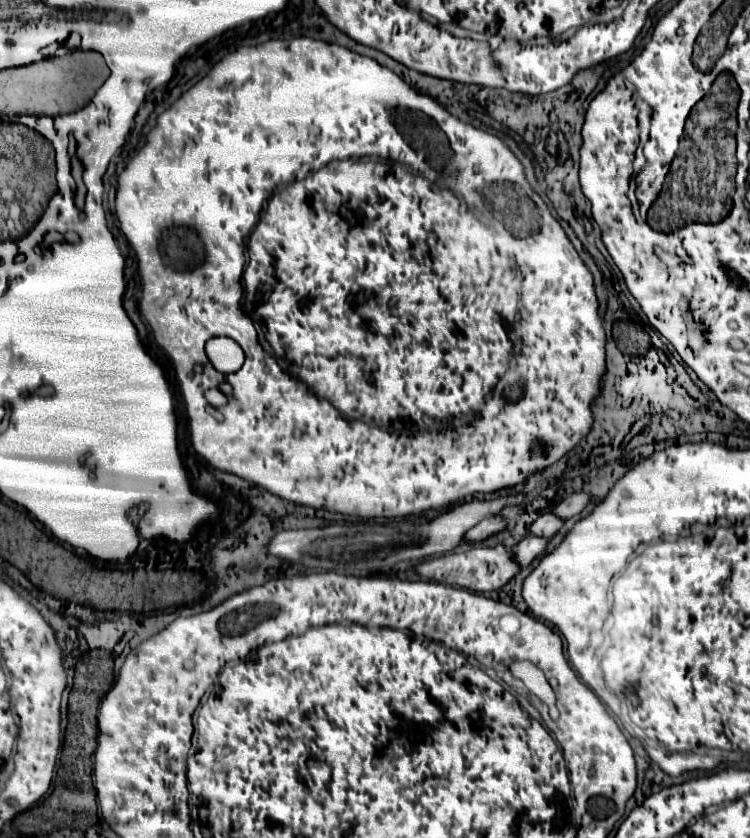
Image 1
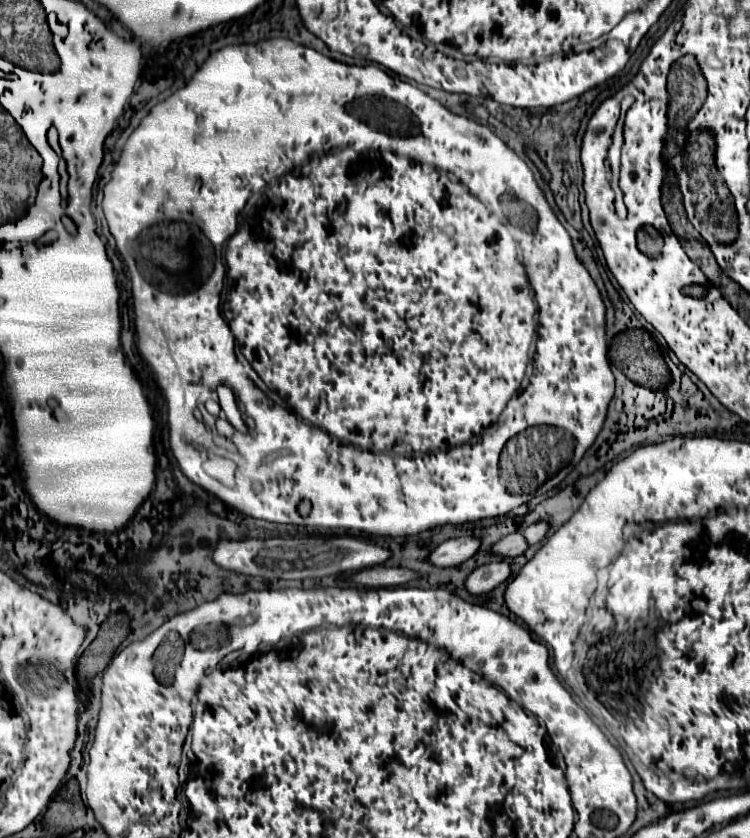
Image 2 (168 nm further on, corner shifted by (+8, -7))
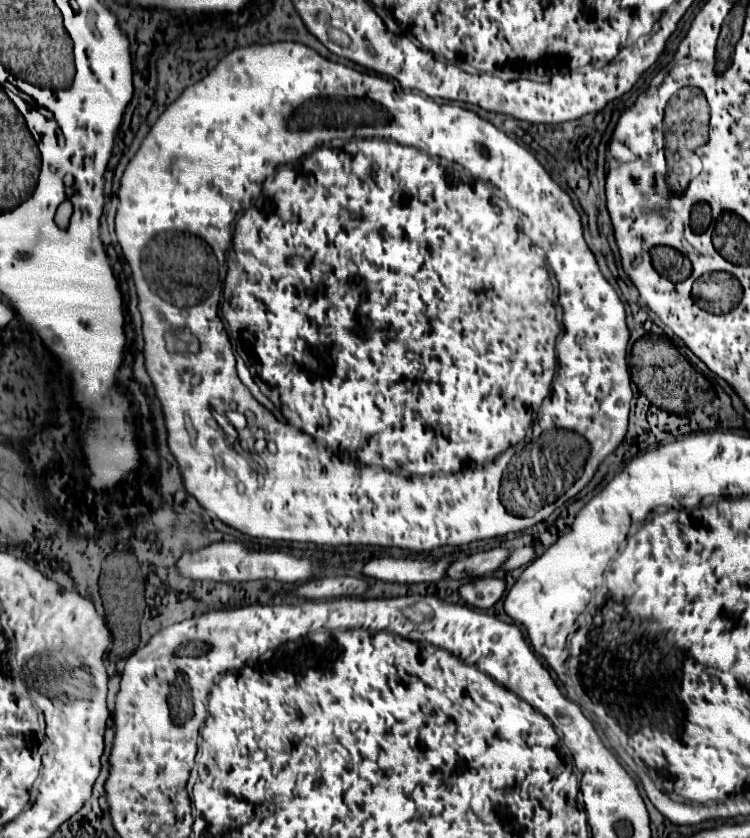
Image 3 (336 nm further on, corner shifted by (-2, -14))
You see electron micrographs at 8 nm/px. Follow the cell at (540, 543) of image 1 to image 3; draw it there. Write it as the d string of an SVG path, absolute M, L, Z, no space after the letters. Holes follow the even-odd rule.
M490 576L490 578L472 580L472 582L464 584L464 586L460 586L460 596L470 606L486 610L486 608L492 608L500 600L504 590L506 590L506 582L502 578Z

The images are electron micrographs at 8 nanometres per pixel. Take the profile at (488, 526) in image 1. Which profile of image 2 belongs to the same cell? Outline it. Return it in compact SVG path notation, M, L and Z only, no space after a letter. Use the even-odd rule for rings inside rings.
M458 537L440 543L430 555L428 563L436 567L458 567L460 563L468 561L480 549L480 541L476 537Z

